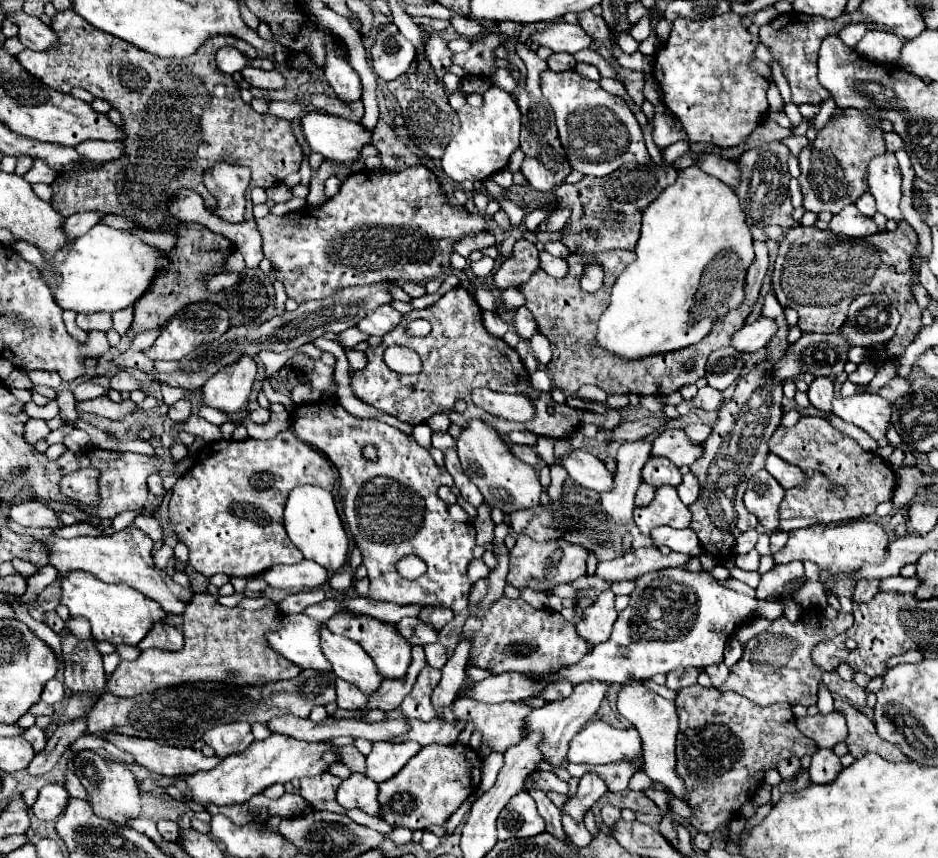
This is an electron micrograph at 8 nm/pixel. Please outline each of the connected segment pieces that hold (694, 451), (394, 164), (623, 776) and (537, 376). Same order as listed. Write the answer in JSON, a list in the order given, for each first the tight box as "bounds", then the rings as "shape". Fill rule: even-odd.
[{"bounds":[651,429,703,467],"shape":[[[665,429],[663,433],[657,435],[651,455],[667,457],[677,467],[683,467],[695,463],[695,459],[699,459],[701,453],[703,453],[703,445],[691,443],[683,429]]]},{"bounds":[373,119,419,171],"shape":[[[381,119],[377,123],[377,129],[373,129],[373,135],[375,135],[373,137],[373,145],[379,151],[385,169],[389,169],[389,171],[403,171],[407,167],[407,163],[409,165],[419,163],[419,159],[415,159],[411,155],[411,151],[395,135],[395,131],[387,123],[383,123]]]},{"bounds":[567,763,635,793],"shape":[[[611,763],[611,765],[567,765],[567,771],[571,777],[583,777],[585,773],[595,773],[599,777],[603,777],[603,781],[607,783],[607,789],[613,793],[625,791],[627,783],[631,779],[631,775],[635,773],[631,763]]]},{"bounds":[531,369,551,389],"shape":[[[546,369],[536,370],[531,375],[531,385],[533,389],[551,389],[551,379],[549,379],[549,373]]]}]

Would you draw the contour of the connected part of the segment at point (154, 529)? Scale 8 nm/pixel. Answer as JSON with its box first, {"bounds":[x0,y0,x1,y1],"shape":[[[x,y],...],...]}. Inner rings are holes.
{"bounds":[135,515,163,543],"shape":[[[139,515],[137,519],[135,519],[135,527],[139,527],[147,537],[151,537],[153,539],[153,543],[157,543],[157,541],[163,541],[163,529],[161,529],[161,525],[157,523],[157,519],[155,517],[145,517],[145,515]]]}

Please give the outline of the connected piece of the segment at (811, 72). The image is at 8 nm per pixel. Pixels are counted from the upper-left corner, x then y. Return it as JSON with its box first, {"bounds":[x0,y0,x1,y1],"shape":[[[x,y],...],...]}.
{"bounds":[759,11,867,105],"shape":[[[791,11],[791,13],[777,15],[771,23],[761,25],[761,29],[759,29],[761,43],[771,51],[773,59],[781,65],[783,75],[791,87],[791,97],[793,97],[795,105],[823,103],[831,97],[829,91],[825,91],[825,87],[821,87],[817,81],[817,51],[819,51],[821,41],[827,35],[839,35],[839,31],[849,23],[867,23],[867,19],[863,19],[861,11],[843,13],[837,19],[825,19],[825,17],[803,15],[803,13]]]}

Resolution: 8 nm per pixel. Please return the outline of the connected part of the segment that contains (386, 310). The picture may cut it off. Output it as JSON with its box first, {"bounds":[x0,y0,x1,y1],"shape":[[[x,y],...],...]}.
{"bounds":[357,304,402,337],"shape":[[[387,304],[378,307],[373,313],[367,313],[367,317],[357,327],[369,335],[383,337],[385,333],[391,332],[401,319],[402,314]]]}

